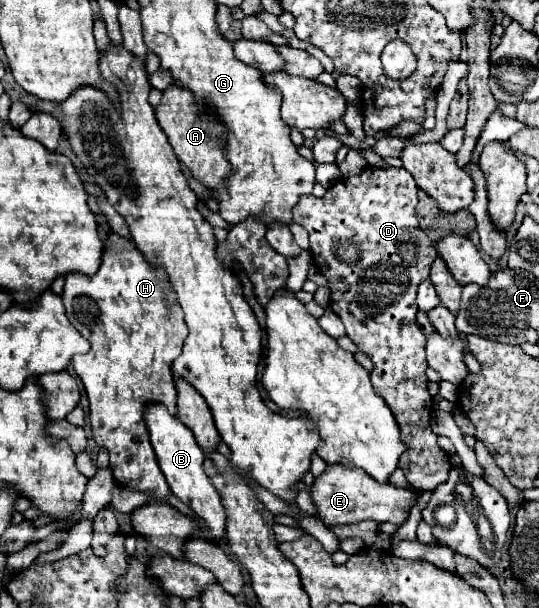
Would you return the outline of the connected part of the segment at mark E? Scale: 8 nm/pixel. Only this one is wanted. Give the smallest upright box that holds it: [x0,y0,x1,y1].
[308,464,422,526]

